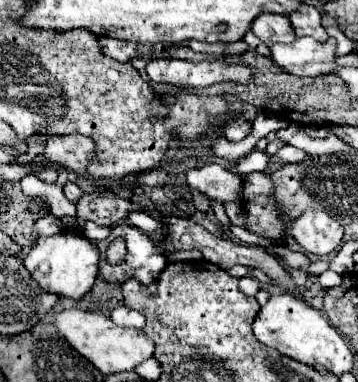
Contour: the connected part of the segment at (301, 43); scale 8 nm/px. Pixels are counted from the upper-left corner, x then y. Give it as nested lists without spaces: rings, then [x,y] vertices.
[[[310,36],[296,38],[290,44],[282,42],[268,44],[272,62],[278,64],[284,72],[296,76],[314,76],[314,62],[322,62],[324,66],[334,66],[336,58],[334,48],[336,48],[334,38],[320,44]]]

